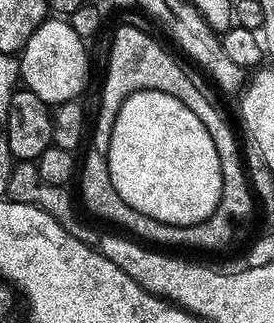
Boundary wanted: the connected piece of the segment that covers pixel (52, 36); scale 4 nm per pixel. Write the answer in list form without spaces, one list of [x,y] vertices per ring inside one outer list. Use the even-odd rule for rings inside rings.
[[[47,19],[35,31],[35,35],[31,35],[31,39],[27,39],[25,48],[19,54],[19,77],[23,82],[24,88],[35,91],[35,95],[39,95],[39,99],[43,99],[52,107],[61,105],[65,101],[76,101],[82,95],[85,84],[89,81],[89,53],[85,50],[87,45],[86,38],[75,35],[75,27],[69,25],[65,19]]]

